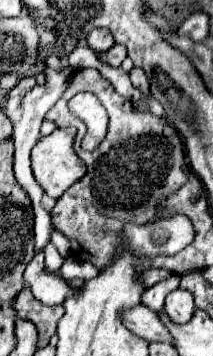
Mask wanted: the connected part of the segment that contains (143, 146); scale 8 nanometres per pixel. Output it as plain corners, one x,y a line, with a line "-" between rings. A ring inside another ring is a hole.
96,68
78,70
70,82
70,88
52,106
46,118
56,122
56,126
60,128
78,128
74,150
88,170
80,182
76,182
58,198
56,206
50,212
52,224
70,240
70,254
76,260
90,262
96,268
102,268
114,258
114,250
120,246
118,230
126,220
152,222
176,212
176,206
172,206
168,200
190,178
194,178
194,174
184,160
182,140
178,132
166,122
166,118
158,118
150,112
136,112
132,108
132,102
122,98
-
84,90
94,92
110,116
110,130
104,142
94,152
84,152
80,148
86,126
76,116
72,116
66,106
74,94

